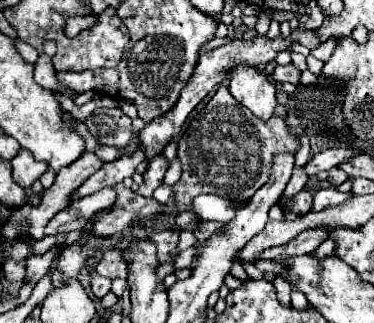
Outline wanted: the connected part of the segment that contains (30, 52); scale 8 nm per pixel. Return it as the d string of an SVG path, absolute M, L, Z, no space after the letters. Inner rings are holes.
M16 39L16 49L20 51L20 55L22 55L28 63L36 63L36 59L38 59L38 51L36 51L32 45L22 43L22 41L18 41L18 39Z

